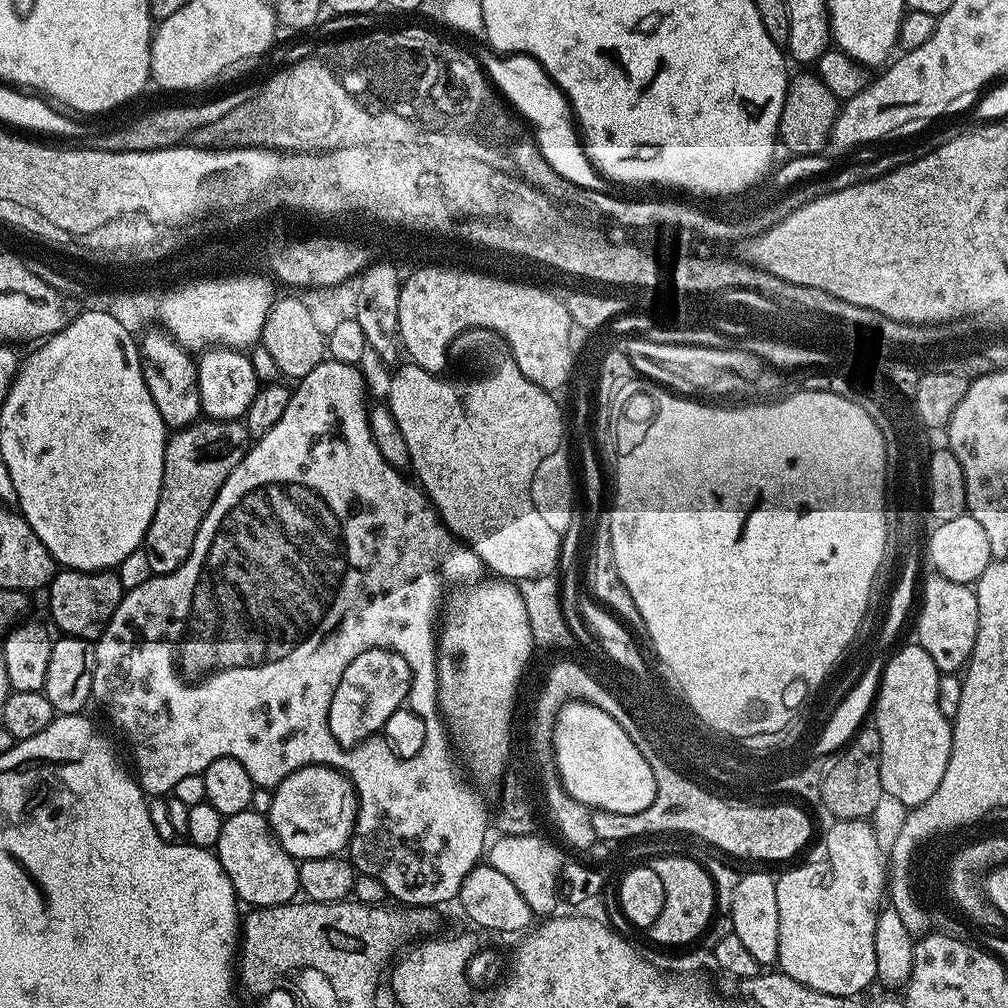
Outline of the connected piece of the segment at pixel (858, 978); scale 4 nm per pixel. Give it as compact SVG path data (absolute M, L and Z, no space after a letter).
M836 820L835 823L823 829L820 841L817 839L811 845L812 853L808 856L805 864L800 864L797 868L792 868L789 872L779 873L776 876L777 894L777 954L776 964L779 971L784 972L794 982L806 986L810 990L818 990L822 994L834 994L835 996L855 996L861 995L863 988L868 988L874 984L876 977L875 966L875 928L882 911L882 905L886 900L886 893L890 888L890 856L885 845L876 833L873 825L868 820Z

